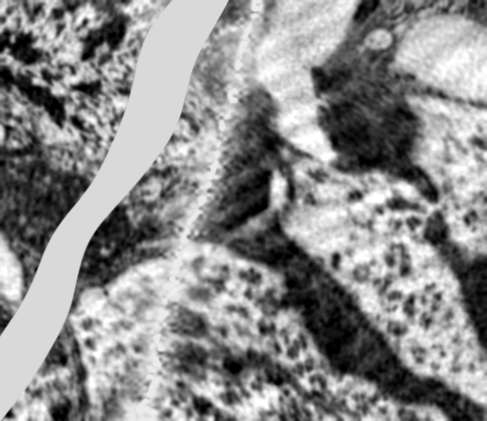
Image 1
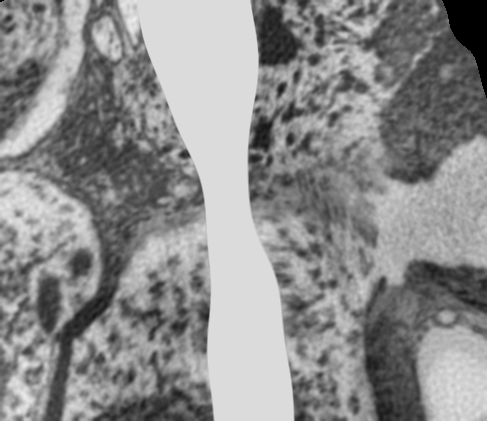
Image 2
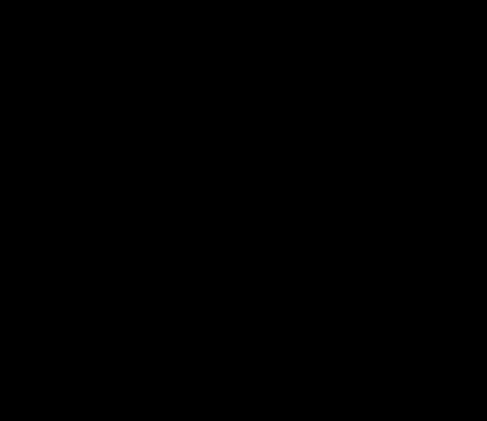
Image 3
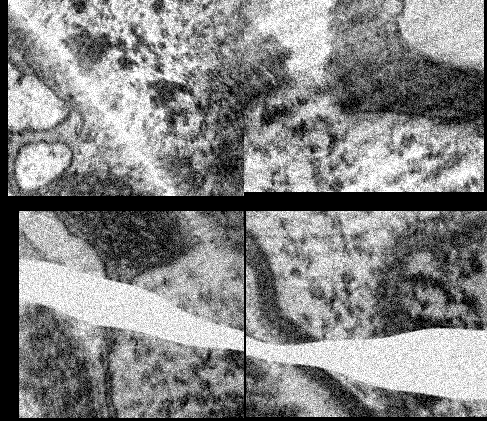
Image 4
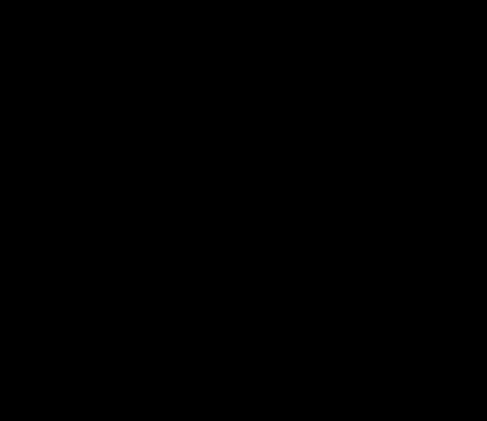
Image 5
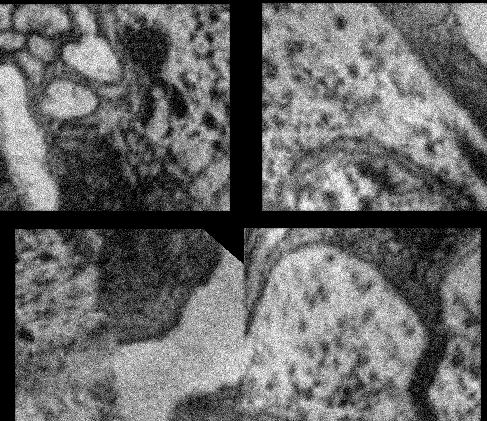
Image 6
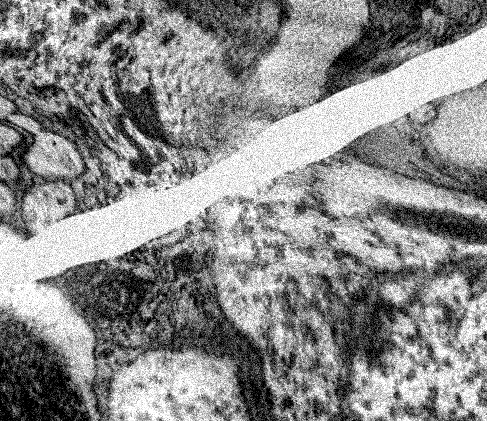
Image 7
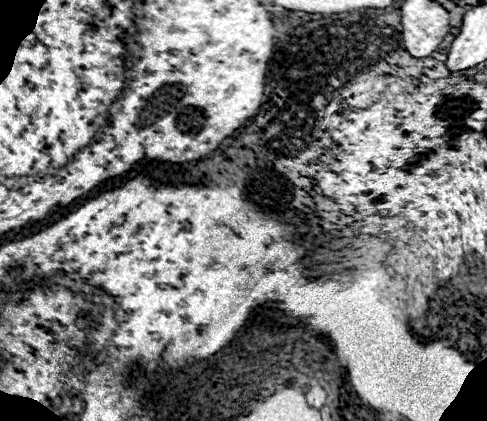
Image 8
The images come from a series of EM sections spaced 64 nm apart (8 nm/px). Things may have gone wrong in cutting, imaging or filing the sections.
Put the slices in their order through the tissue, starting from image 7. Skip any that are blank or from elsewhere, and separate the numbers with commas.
7, 6, 2, 4, 8, 1

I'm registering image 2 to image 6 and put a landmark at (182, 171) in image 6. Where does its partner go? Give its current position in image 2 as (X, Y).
(163, 160)

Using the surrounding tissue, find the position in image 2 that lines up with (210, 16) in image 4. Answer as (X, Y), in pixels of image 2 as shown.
(343, 139)

